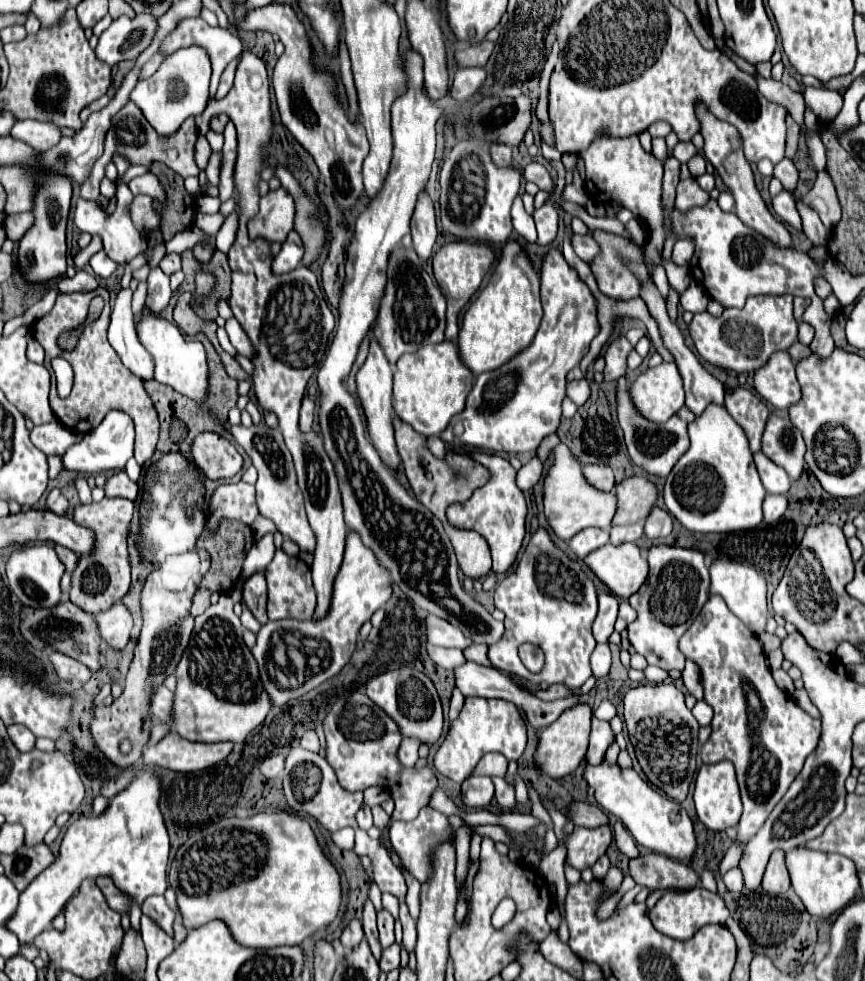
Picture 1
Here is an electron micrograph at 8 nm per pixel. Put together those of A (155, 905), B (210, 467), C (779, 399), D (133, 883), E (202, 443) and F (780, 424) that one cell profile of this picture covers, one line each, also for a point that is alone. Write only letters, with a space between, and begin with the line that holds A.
A
B E
C
D
F

